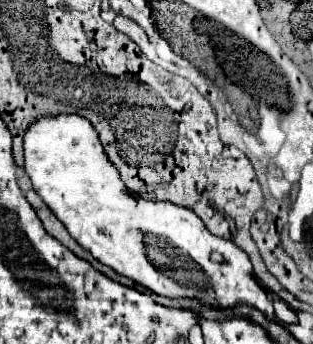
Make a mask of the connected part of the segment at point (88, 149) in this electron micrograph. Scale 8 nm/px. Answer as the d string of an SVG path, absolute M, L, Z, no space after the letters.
M61 113L35 119L25 131L23 151L25 173L31 177L37 195L65 225L69 235L103 265L109 265L117 273L135 279L163 297L197 297L217 307L249 303L261 309L267 317L273 317L273 303L279 301L279 297L259 285L247 253L243 253L233 241L209 233L203 221L191 209L169 201L147 201L129 193L121 181L119 169L107 159L105 149L99 143L99 133L85 117Z

